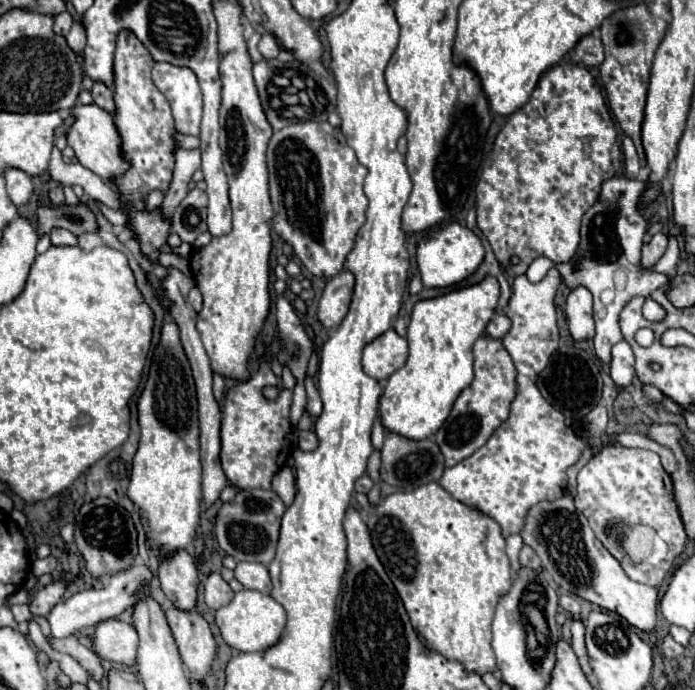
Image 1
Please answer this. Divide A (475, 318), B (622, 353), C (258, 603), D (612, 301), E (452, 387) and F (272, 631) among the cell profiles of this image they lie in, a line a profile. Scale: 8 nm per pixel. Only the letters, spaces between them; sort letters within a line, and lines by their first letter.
A E
B
C F
D

